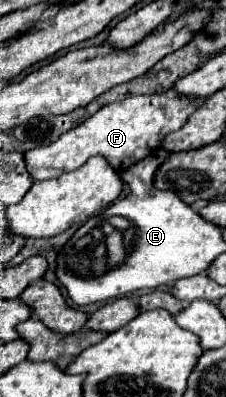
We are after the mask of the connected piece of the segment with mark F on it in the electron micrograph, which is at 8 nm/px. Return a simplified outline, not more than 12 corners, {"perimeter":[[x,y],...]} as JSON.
{"perimeter":[[176,93],[104,105],[26,151],[44,181],[102,155],[124,171],[204,99]]}

